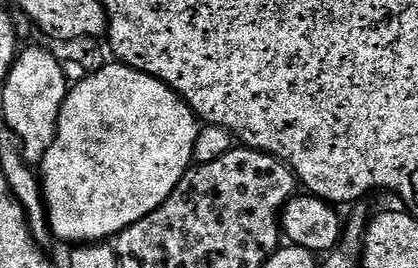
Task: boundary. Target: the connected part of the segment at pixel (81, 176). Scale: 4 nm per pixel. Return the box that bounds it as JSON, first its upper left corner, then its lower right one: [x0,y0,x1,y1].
[40,63,200,243]

